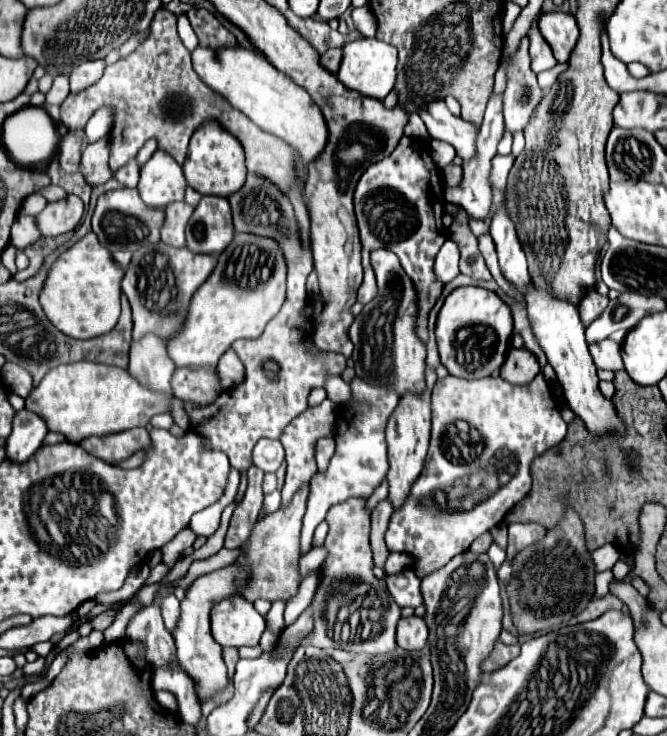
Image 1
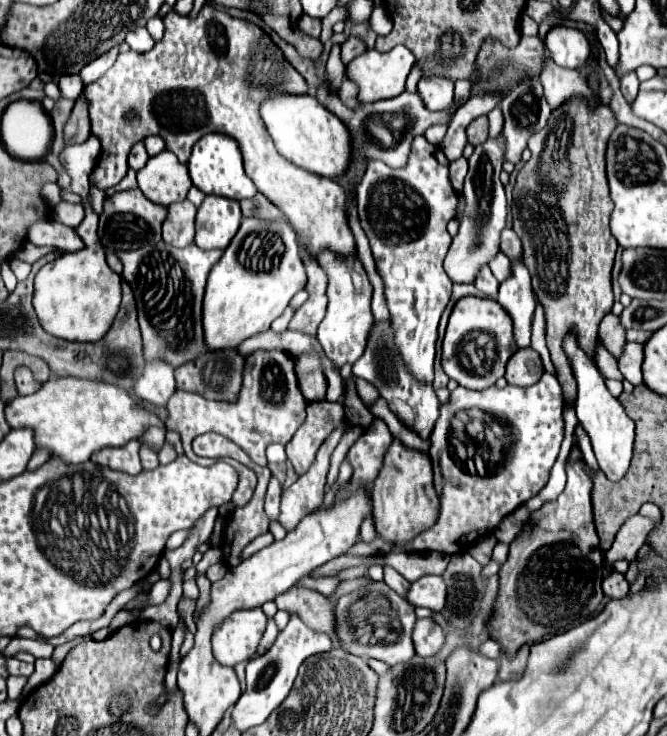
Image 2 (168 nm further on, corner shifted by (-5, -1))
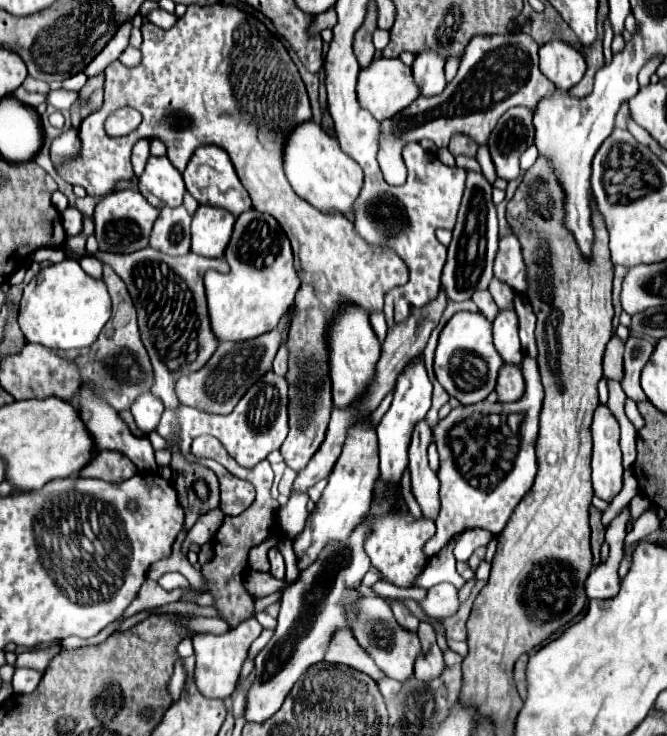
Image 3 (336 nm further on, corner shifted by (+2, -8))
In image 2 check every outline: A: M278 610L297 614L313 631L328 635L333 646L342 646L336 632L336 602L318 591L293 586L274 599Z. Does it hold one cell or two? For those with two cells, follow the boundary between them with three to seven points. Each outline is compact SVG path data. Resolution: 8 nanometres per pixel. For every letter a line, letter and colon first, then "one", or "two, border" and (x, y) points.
A: one

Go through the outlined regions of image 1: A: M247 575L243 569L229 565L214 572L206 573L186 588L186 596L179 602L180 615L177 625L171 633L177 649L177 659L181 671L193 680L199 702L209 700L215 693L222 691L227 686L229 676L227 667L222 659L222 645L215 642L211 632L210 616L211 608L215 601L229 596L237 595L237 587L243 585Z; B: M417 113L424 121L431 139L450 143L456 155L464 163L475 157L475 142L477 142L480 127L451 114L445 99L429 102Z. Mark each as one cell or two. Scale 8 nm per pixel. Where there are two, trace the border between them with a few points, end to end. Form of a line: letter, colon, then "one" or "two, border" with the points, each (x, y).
A: one
B: one

